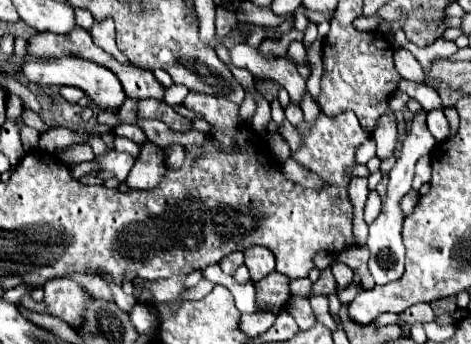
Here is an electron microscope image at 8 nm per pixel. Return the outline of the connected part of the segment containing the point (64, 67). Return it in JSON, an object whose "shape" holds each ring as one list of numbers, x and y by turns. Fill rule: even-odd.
{"shape":[[28,55,22,75,28,83,40,85,40,87,62,87,62,85,72,85,82,89,90,99,94,99,94,103,98,103,100,107,120,107,126,99,126,95,122,93,122,85,118,81,118,77,114,77,114,73,94,61,76,57,76,55,62,55,62,57,54,57,54,59,38,59]]}

